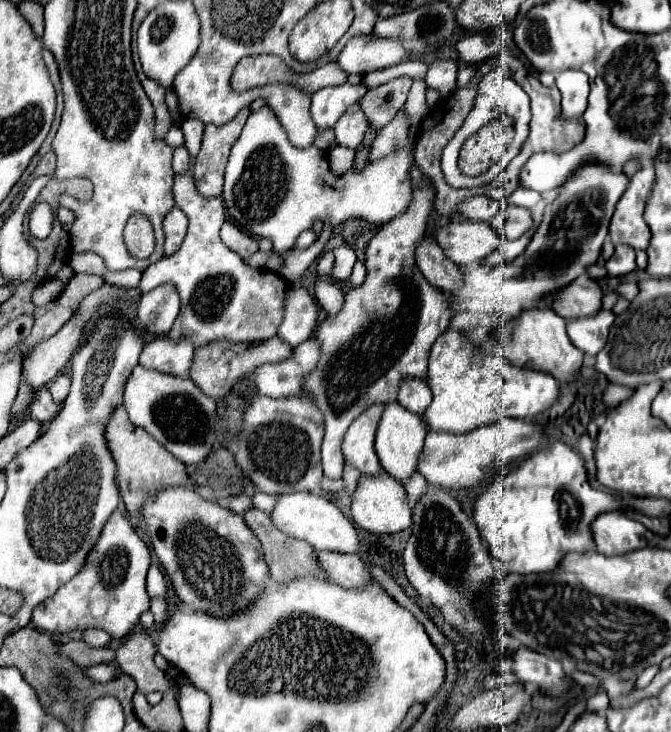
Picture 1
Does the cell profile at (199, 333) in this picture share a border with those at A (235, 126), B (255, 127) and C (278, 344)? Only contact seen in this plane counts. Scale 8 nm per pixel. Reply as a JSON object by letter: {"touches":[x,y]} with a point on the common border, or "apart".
{"A":{"touches":[198,191]},"B":{"touches":[224,207]},"C":{"touches":[235,343]}}

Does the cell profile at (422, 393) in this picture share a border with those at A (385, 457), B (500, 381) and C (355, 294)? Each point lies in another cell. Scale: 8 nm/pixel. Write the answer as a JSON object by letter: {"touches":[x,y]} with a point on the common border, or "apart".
{"A":{"touches":[408,409]},"B":{"touches":[432,397]},"C":{"touches":[407,378]}}

